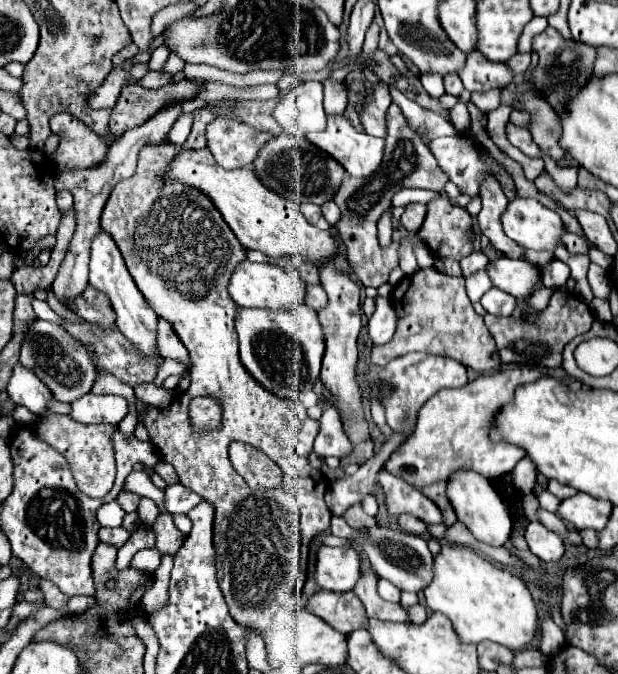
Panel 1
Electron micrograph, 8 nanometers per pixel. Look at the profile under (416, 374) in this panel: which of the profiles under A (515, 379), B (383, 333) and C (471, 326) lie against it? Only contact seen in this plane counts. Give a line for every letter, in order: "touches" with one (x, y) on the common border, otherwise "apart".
A: touches (429, 399)
B: apart
C: touches (424, 353)

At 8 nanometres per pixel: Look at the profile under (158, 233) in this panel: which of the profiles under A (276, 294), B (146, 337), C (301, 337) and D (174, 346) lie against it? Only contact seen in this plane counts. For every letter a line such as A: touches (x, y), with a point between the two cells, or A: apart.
A: touches (230, 280)
B: touches (130, 273)
C: touches (244, 366)
D: touches (180, 341)

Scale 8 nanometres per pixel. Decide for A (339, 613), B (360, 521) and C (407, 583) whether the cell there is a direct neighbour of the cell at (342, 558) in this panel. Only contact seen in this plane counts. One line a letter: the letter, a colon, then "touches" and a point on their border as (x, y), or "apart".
A: touches (336, 591)
B: apart
C: touches (357, 550)

